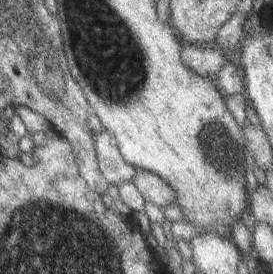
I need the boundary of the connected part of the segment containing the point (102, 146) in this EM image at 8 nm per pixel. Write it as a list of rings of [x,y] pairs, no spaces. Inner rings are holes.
[[[107,131],[93,133],[93,152],[96,167],[108,184],[119,186],[124,181],[132,181],[134,168],[121,159],[113,137]]]

